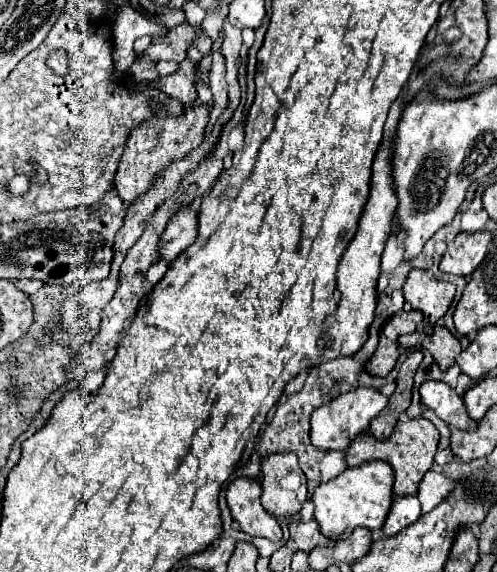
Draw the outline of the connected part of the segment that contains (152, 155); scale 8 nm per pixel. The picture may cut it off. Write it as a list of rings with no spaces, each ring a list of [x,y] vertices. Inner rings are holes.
[[[195,105],[195,111],[185,111],[181,117],[163,115],[139,125],[139,129],[133,129],[115,175],[115,189],[119,197],[125,203],[131,203],[135,201],[135,197],[145,193],[151,181],[163,169],[163,165],[169,165],[169,161],[185,157],[191,149],[195,149],[203,141],[203,131],[207,121],[209,121],[207,109],[201,105]]]

